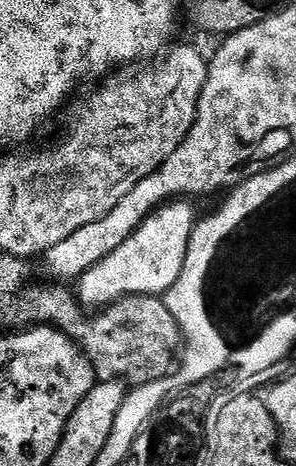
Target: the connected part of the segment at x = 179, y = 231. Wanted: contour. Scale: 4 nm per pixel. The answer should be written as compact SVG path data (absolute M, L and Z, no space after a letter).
M176 199L156 209L151 216L143 220L141 227L137 227L137 231L133 231L133 235L129 235L129 239L125 239L125 243L121 243L121 247L117 247L117 251L113 251L113 255L105 255L105 259L101 259L101 263L89 267L89 271L85 271L85 275L77 278L79 304L88 310L95 311L100 307L114 305L120 297L128 295L145 297L166 294L167 290L173 287L173 283L177 283L177 279L181 275L191 232L194 231L197 224L195 209L191 205L194 204L190 200Z

